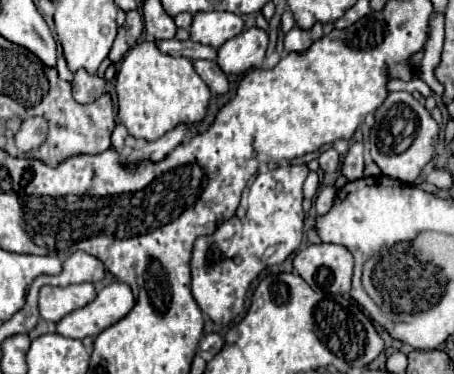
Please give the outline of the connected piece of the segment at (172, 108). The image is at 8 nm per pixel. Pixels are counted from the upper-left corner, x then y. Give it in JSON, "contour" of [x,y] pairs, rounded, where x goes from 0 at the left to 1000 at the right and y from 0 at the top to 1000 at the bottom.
{"contour":[[[311,110],[293,131],[280,136],[280,147],[267,158],[258,201],[253,201],[253,249],[258,249],[258,281],[262,281],[262,318],[280,340],[280,350],[293,366],[311,366],[324,377],[341,377],[359,366],[372,345],[381,345],[390,329],[434,329],[452,313],[456,281],[460,281],[460,233],[452,217],[430,195],[425,168],[412,152],[381,152],[359,142],[341,110]]]}

